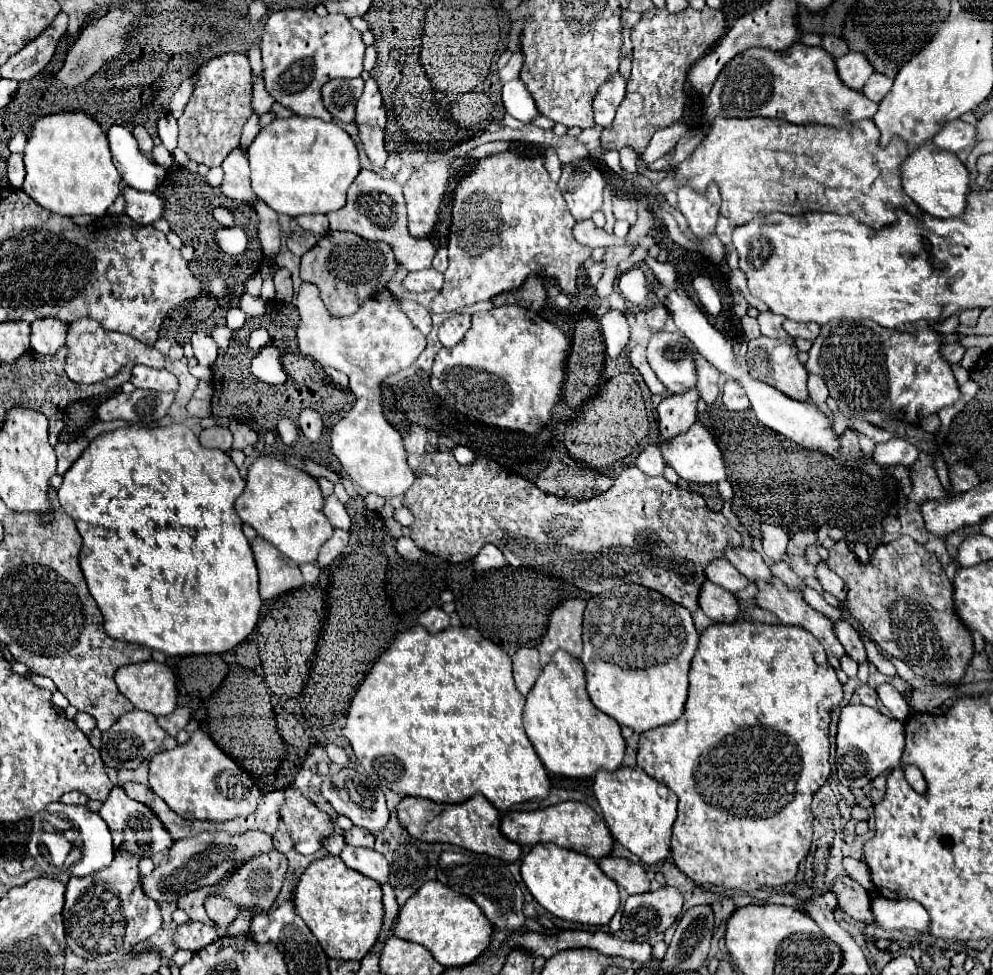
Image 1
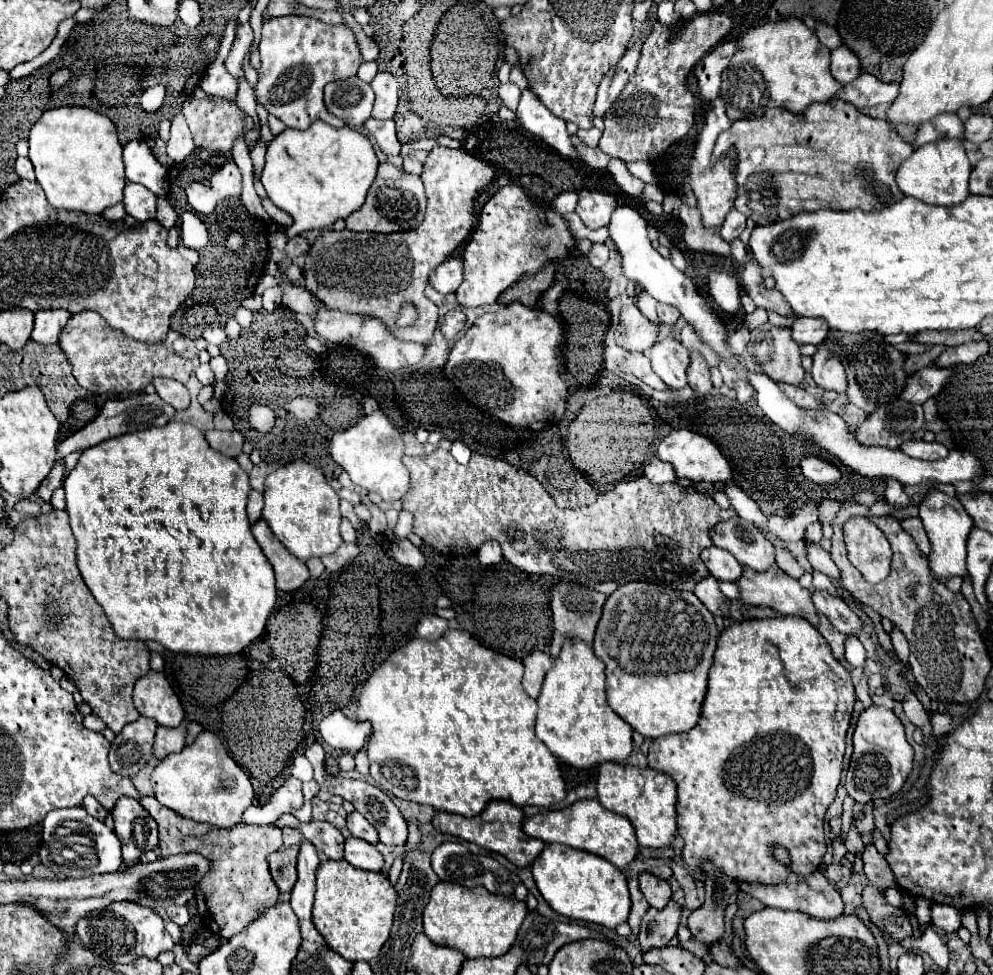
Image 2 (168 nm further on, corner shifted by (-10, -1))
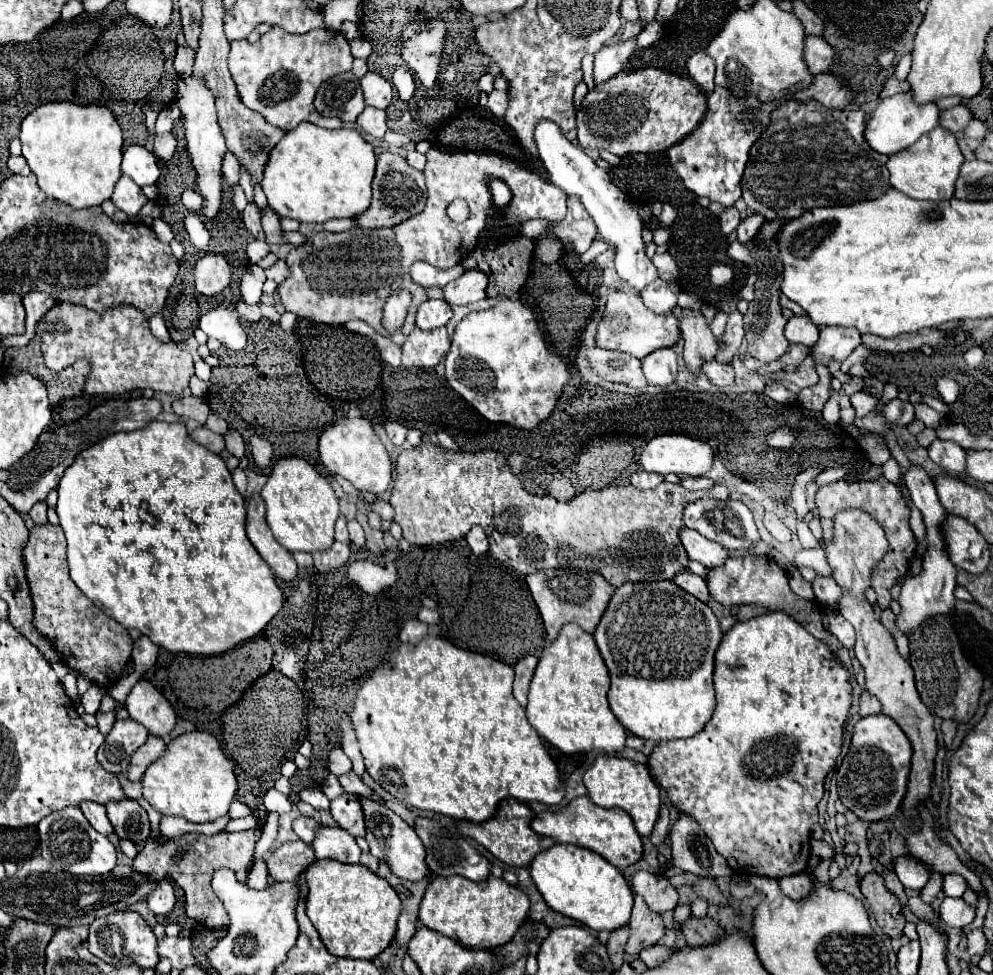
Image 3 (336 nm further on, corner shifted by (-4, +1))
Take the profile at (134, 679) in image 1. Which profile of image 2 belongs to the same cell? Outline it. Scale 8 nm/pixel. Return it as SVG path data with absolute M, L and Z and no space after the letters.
M149 672L137 680L133 704L141 716L153 718L159 726L175 728L183 722L183 708L163 672Z

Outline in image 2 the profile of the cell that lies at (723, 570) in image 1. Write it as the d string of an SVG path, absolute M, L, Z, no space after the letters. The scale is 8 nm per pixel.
M709 546L701 552L701 560L705 562L707 570L711 576L715 576L717 580L727 580L727 582L737 582L737 578L741 578L741 564L733 558L733 554L729 554L723 548L717 546Z

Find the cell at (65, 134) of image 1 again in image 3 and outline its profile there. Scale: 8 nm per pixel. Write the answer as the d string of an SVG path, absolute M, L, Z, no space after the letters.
M51 102L35 108L21 122L21 144L23 158L27 160L31 172L37 176L39 188L73 208L91 208L109 200L115 188L115 182L121 178L121 154L123 154L123 136L113 114L103 106L77 106L73 102Z

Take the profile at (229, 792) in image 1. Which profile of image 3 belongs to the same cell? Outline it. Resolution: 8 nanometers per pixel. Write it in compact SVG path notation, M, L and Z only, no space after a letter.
M187 732L167 742L165 754L155 760L143 780L143 798L165 816L181 816L189 822L205 824L227 816L237 794L237 778L221 744L209 732Z

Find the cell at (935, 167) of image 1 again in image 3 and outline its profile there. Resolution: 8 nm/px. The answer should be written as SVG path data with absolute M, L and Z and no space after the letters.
M935 128L933 132L921 136L911 148L905 148L903 152L889 156L889 162L887 162L887 168L891 172L889 182L893 188L907 194L909 198L939 202L939 200L953 198L955 180L959 176L961 164L963 164L963 154L957 146L955 136L945 128Z

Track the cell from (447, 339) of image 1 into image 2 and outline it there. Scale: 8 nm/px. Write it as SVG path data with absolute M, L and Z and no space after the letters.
M451 310L443 316L439 330L445 336L445 340L451 340L463 326L465 326L465 314L461 310Z

